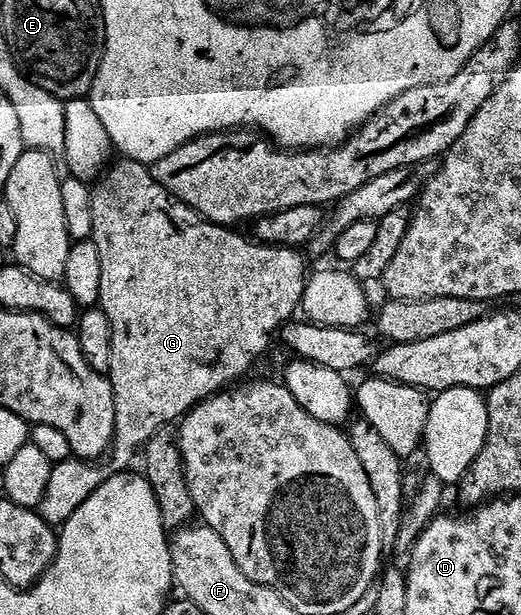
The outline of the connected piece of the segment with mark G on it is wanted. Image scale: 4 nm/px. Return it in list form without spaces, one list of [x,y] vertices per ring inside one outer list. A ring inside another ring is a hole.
[[[122,158],[120,162],[117,164],[114,162],[93,187],[95,229],[92,241],[99,249],[99,261],[103,261],[103,285],[101,286],[99,306],[107,313],[107,321],[111,321],[111,369],[107,374],[115,397],[113,445],[107,455],[109,467],[100,467],[102,465],[100,462],[86,461],[76,457],[53,464],[51,481],[47,484],[46,492],[43,493],[43,501],[39,501],[35,510],[38,515],[43,517],[43,521],[47,521],[55,529],[64,527],[65,522],[79,509],[79,505],[83,505],[83,501],[87,501],[87,497],[91,497],[91,493],[100,489],[112,475],[128,472],[132,468],[129,466],[136,459],[138,462],[139,456],[151,441],[151,437],[155,437],[155,433],[172,428],[174,424],[184,419],[193,408],[198,407],[204,399],[210,399],[211,396],[226,390],[230,385],[244,380],[246,378],[244,375],[268,353],[269,346],[273,343],[273,334],[276,331],[278,334],[285,324],[296,316],[293,314],[298,314],[307,282],[306,256],[300,250],[292,247],[268,247],[266,243],[254,241],[252,238],[250,238],[251,240],[244,239],[243,236],[236,235],[238,233],[236,230],[220,227],[210,219],[204,219],[201,214],[193,211],[183,201],[179,201],[174,195],[167,193],[167,189],[163,189],[163,185],[159,185],[155,181],[155,177],[146,164],[136,163],[133,159],[127,158]]]

